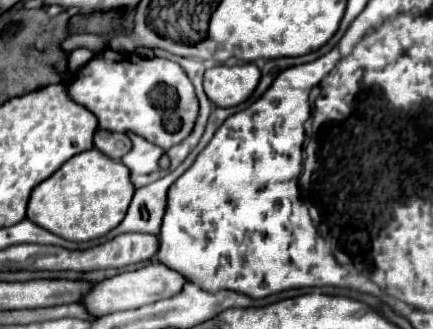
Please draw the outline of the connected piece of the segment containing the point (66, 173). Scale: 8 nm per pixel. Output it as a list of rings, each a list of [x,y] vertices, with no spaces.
[[[92,148],[64,162],[58,172],[34,188],[26,218],[64,240],[88,242],[108,234],[124,220],[132,194],[134,186],[130,182],[130,170],[120,160],[112,160]]]

